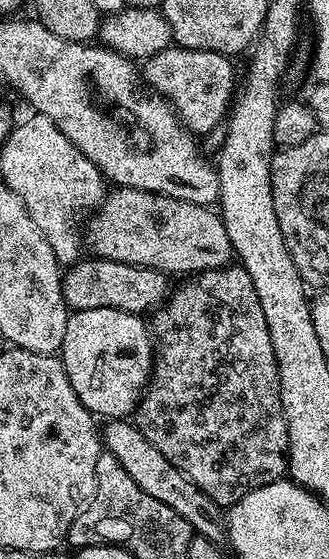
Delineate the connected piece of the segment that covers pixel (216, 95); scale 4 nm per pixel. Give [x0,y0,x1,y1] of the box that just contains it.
[141,46,237,138]

